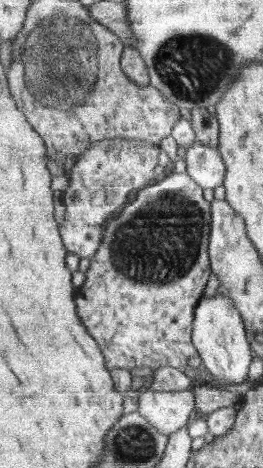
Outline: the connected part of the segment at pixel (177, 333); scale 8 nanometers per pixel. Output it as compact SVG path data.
M174 173L164 178L163 181L150 183L150 185L142 188L121 213L107 224L101 246L98 248L97 253L94 254L94 257L91 257L90 266L84 273L86 275L84 283L77 288L77 311L90 335L94 336L98 345L102 348L109 370L127 369L132 371L134 367L148 367L151 370L157 370L164 366L184 370L189 367L190 357L200 355L193 342L193 321L195 320L197 305L203 298L204 289L208 285L210 273L213 272L209 256L213 215L211 214L211 202L204 199L204 191L202 189L188 173Z

